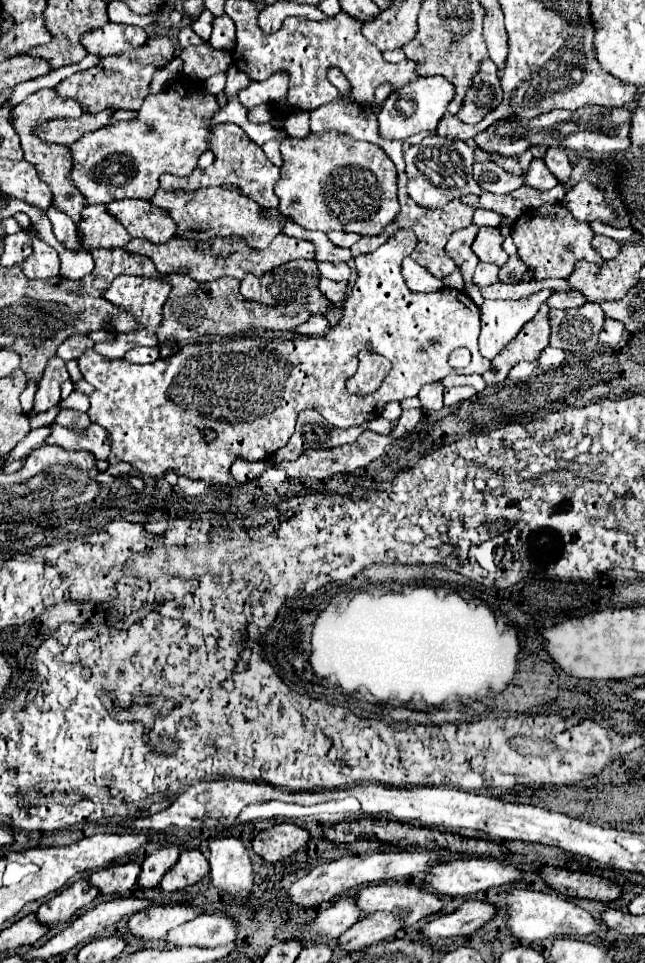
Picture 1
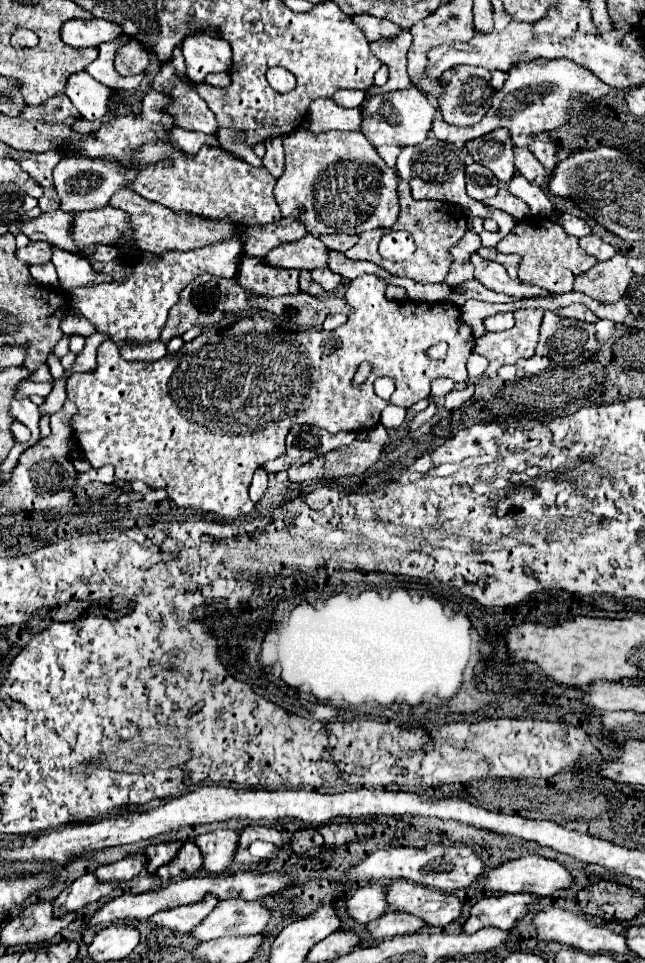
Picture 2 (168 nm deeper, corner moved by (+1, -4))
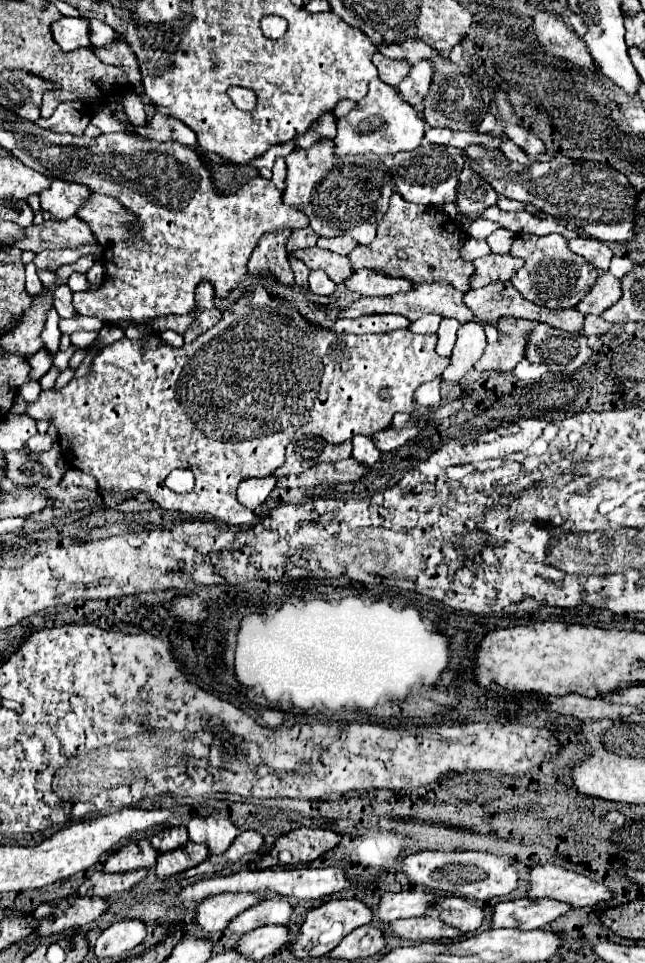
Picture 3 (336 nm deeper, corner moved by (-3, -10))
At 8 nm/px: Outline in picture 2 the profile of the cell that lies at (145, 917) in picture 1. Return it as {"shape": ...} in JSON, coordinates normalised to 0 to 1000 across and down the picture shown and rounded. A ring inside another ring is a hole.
{"shape":[[[318,930],[318,935],[302,937],[296,941],[278,941],[256,947],[243,947],[240,951],[231,953],[231,957],[278,968],[296,968],[305,960],[312,960],[327,949],[336,937],[340,937],[336,930]]]}

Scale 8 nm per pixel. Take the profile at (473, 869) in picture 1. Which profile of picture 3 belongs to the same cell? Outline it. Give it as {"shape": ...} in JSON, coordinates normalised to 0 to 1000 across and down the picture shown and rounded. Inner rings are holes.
{"shape":[[[842,897],[820,903],[817,933],[860,933],[901,943],[947,935],[947,926],[935,918],[907,912],[904,908],[860,897]]]}

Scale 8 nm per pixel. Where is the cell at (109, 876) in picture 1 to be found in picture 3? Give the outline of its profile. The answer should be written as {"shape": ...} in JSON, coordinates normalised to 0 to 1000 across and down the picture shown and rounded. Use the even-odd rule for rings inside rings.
{"shape":[[[206,874],[203,879],[194,879],[191,883],[178,885],[169,889],[169,893],[160,899],[163,908],[178,908],[178,906],[206,906],[219,901],[237,901],[243,895],[243,883],[228,874]]]}

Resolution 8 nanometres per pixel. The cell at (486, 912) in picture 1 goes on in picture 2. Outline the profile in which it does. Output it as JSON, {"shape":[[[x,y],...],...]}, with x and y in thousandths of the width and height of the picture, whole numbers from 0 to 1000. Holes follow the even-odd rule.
{"shape":[[[777,928],[743,935],[718,962],[718,968],[740,968],[752,962],[774,966],[792,966],[805,955],[814,953],[820,941],[833,939],[829,928]]]}

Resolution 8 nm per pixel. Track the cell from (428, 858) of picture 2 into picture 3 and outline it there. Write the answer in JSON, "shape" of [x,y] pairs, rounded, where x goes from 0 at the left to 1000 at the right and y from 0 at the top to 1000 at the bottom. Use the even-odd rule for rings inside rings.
{"shape":[[[656,883],[625,891],[622,903],[637,912],[640,918],[659,920],[671,926],[718,930],[718,933],[746,935],[746,937],[758,937],[771,930],[786,930],[795,922],[802,922],[802,903],[792,897],[786,897],[786,893],[758,885]]]}

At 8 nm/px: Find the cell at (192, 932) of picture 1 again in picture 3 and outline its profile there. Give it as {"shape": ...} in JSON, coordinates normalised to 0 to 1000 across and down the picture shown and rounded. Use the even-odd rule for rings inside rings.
{"shape":[[[433,930],[411,933],[395,941],[389,941],[386,945],[377,945],[371,951],[364,951],[358,960],[346,966],[346,972],[383,970],[414,960],[445,960],[451,953],[451,947],[454,943],[445,937],[445,933],[433,933]]]}

